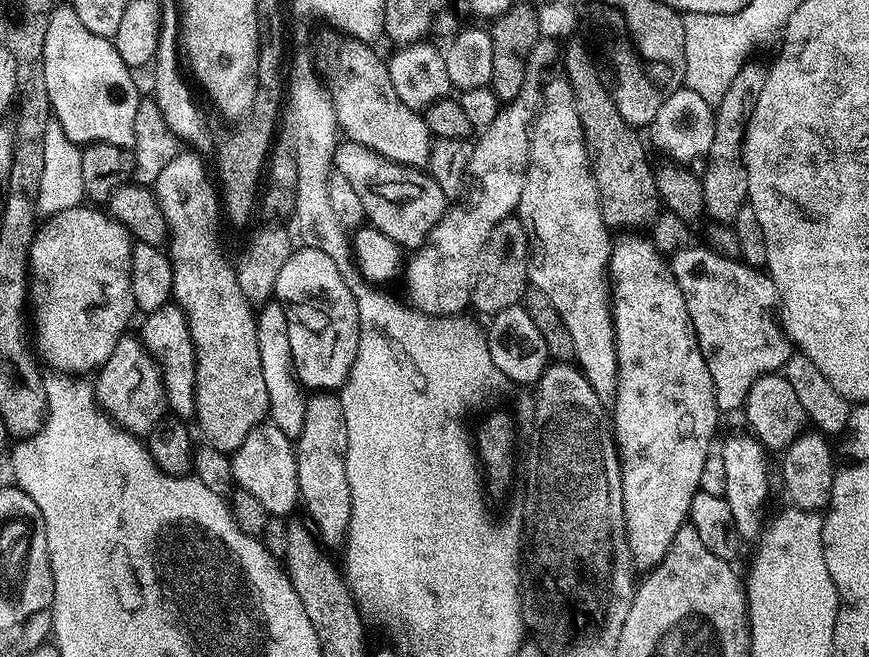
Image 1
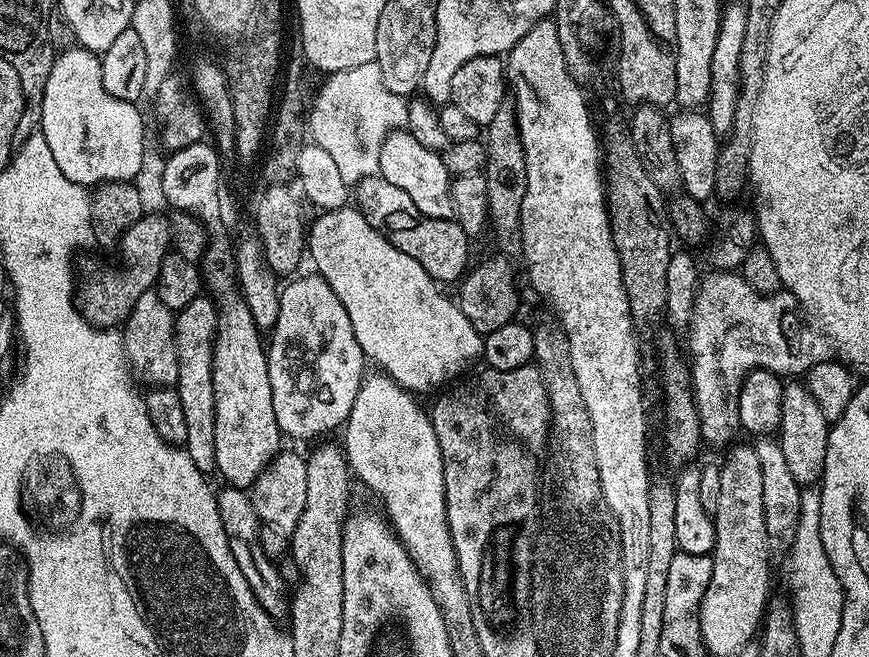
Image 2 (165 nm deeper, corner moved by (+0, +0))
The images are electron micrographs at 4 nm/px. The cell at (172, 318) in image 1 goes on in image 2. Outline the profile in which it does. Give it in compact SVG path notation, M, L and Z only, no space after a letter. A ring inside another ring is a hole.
M201 294L180 312L175 313L176 349L178 350L178 382L174 385L182 398L186 413L186 442L183 448L190 454L194 466L205 474L216 472L214 456L214 378L212 348L216 344L218 309L207 295Z

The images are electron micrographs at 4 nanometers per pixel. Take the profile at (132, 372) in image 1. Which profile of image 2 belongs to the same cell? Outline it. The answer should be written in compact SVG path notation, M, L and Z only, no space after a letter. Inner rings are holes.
M149 290L138 298L132 315L122 325L124 355L131 371L145 380L148 386L174 386L178 382L178 350L176 349L176 321L174 314L162 302L155 290Z

